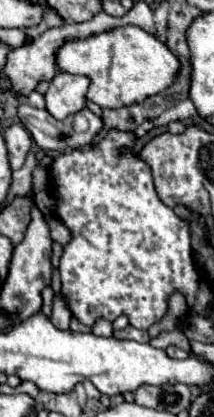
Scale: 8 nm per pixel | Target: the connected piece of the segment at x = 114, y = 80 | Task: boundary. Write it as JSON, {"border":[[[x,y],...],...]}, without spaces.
{"border":[[[120,27],[84,41],[70,41],[58,49],[56,65],[66,73],[88,75],[92,79],[88,99],[102,109],[120,109],[142,103],[168,89],[180,71],[180,61],[168,45],[140,27]]]}

